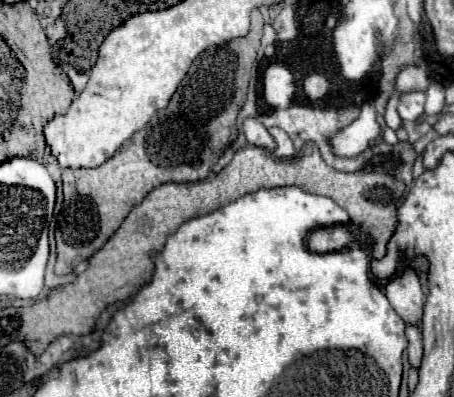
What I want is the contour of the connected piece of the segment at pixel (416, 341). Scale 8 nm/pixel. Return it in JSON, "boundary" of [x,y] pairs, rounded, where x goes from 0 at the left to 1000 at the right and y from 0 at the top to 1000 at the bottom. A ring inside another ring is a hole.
{"boundary":[[[894,816],[894,851],[899,851],[899,907],[912,927],[925,922],[930,907],[930,846],[912,816]]]}

